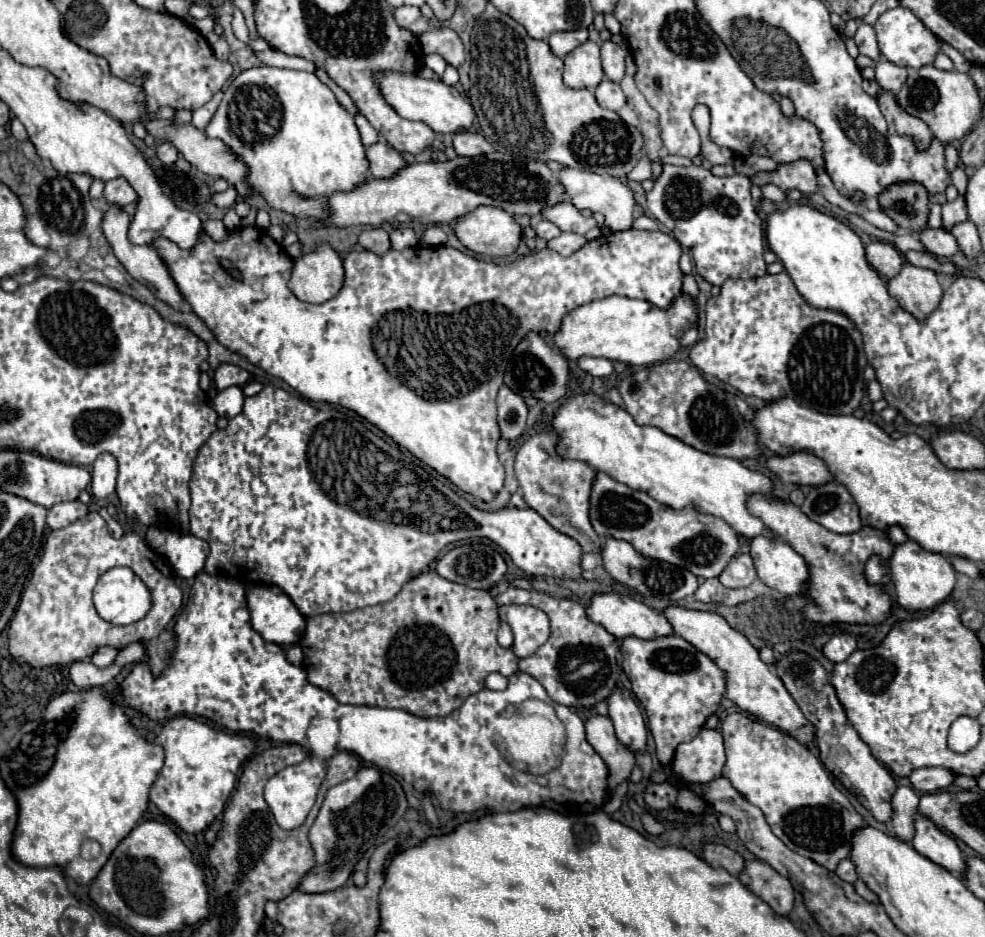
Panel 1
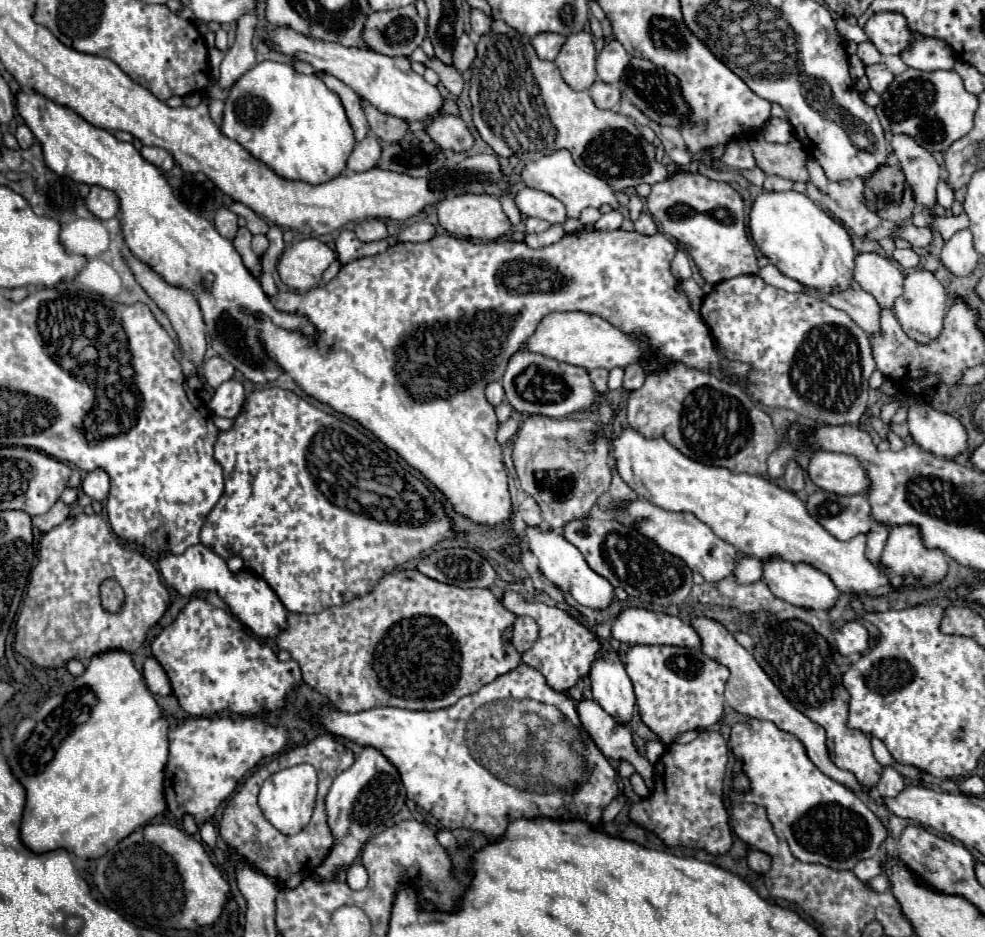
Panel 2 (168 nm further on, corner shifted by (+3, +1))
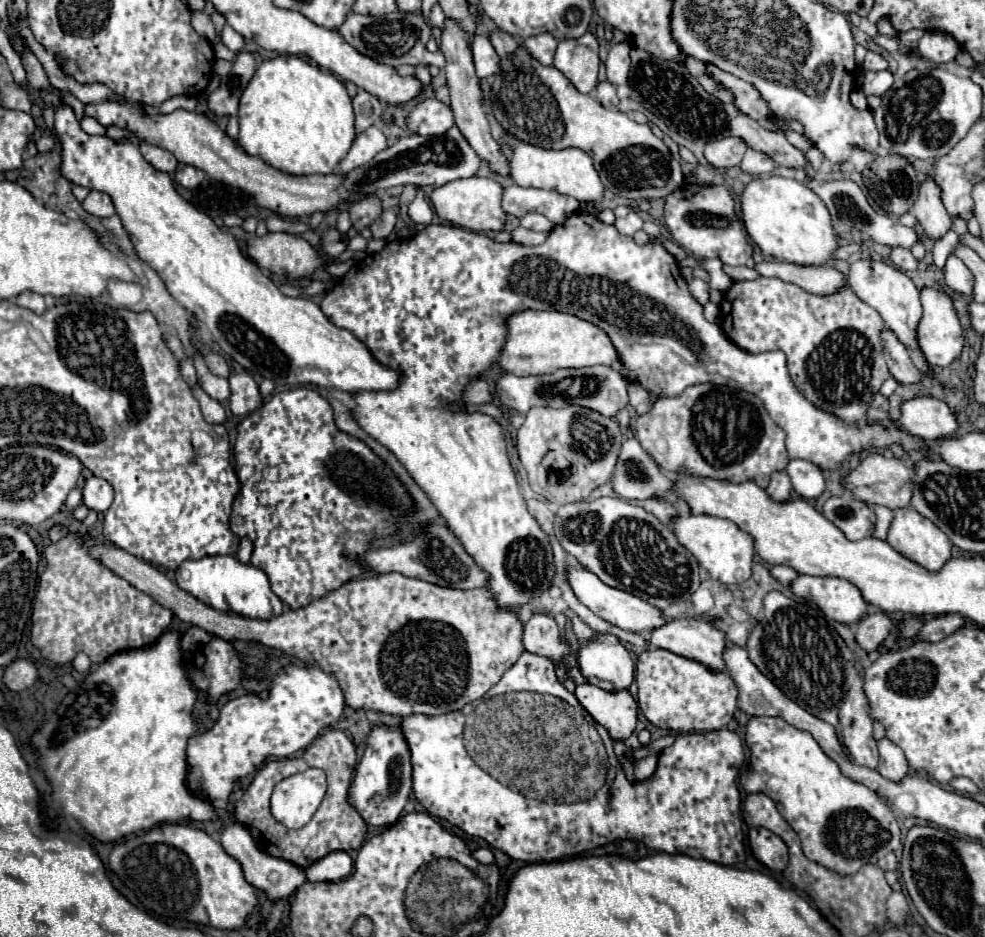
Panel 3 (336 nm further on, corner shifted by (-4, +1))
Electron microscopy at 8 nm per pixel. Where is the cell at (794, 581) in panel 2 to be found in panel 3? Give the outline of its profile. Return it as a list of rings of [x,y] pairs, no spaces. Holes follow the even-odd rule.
[[[799,575],[791,589],[795,595],[819,605],[819,609],[833,621],[853,625],[865,617],[867,603],[861,591],[839,577]]]

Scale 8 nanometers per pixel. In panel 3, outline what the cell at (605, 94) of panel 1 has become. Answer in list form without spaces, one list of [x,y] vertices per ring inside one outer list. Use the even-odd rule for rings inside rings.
[[[603,81],[595,87],[595,97],[597,101],[605,107],[605,109],[615,109],[619,99],[617,99],[617,93],[615,93],[615,87],[609,83],[609,81]]]

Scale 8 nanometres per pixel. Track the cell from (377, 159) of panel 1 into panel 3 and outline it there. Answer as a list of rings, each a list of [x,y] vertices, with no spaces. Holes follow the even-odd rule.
[[[369,127],[363,133],[355,135],[355,141],[353,141],[347,157],[341,159],[341,163],[339,163],[339,169],[343,173],[347,173],[347,171],[351,171],[359,165],[365,165],[367,161],[371,161],[385,147],[387,147],[385,135],[377,127]]]

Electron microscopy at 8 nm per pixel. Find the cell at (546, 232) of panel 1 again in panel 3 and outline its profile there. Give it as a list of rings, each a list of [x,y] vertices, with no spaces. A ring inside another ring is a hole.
[[[527,213],[523,219],[521,219],[521,225],[525,229],[533,229],[533,231],[543,231],[543,233],[549,233],[553,229],[553,223],[543,217],[541,213]]]

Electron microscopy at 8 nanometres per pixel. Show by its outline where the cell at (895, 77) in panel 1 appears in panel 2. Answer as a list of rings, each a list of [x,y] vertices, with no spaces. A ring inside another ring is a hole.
[[[876,63],[876,65],[868,65],[866,67],[866,75],[870,79],[870,87],[876,93],[884,93],[888,89],[888,85],[894,81],[894,75],[890,73],[890,69],[884,63]]]

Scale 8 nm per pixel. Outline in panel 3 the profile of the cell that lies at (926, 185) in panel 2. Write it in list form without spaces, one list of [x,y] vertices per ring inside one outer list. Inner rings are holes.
[[[927,177],[921,185],[919,197],[911,211],[919,221],[921,235],[927,239],[941,239],[951,227],[951,217],[947,217],[947,211],[939,201],[939,189],[935,189],[935,181],[931,181],[931,177]]]

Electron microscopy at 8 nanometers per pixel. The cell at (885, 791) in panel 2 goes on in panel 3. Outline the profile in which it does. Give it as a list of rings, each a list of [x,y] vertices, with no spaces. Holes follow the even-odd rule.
[[[887,737],[877,741],[877,747],[879,747],[879,767],[877,767],[877,771],[891,781],[903,779],[909,773],[909,765],[907,765],[903,751],[895,743],[891,743]]]

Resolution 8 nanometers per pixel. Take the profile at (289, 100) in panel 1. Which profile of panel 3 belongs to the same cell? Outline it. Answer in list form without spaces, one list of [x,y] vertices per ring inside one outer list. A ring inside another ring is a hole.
[[[297,57],[263,61],[239,103],[239,143],[267,165],[291,175],[327,175],[355,139],[355,115],[345,85],[329,71]]]

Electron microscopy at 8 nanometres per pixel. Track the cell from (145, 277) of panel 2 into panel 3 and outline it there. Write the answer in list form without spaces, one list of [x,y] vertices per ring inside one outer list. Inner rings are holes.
[[[199,351],[195,353],[195,369],[197,369],[199,385],[203,387],[203,391],[205,391],[209,397],[217,399],[219,403],[223,403],[223,401],[229,399],[231,391],[229,391],[229,383],[227,383],[227,379],[213,375],[213,373],[207,369],[207,365],[205,365],[205,361],[203,361],[203,357],[201,357]]]

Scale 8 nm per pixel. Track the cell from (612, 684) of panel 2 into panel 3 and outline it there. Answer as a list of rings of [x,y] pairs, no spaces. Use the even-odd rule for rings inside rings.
[[[597,633],[577,651],[581,675],[601,689],[627,689],[633,681],[633,659],[611,633]]]

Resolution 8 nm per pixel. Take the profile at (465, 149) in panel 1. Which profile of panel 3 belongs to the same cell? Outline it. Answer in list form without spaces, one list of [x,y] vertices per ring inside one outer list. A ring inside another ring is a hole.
[[[419,99],[407,115],[405,123],[411,133],[421,135],[439,135],[445,133],[451,125],[455,125],[451,109],[437,99]]]

